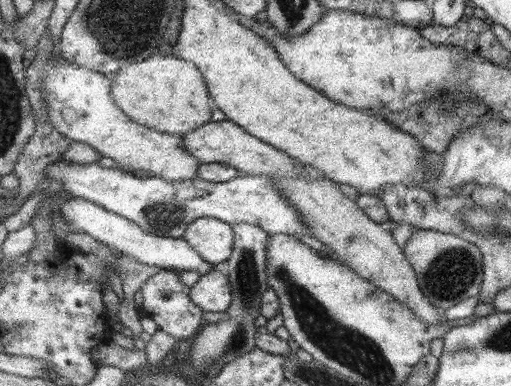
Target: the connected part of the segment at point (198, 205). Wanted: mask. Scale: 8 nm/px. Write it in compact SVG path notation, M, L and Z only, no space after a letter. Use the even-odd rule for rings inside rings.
M58 160L45 167L44 178L45 180L55 179L55 181L59 181L62 189L65 189L71 197L90 201L103 209L109 210L111 213L115 213L115 215L135 222L145 233L156 234L157 237L181 238L184 235L185 228L193 220L200 217L217 218L229 225L237 223L256 225L269 236L287 234L299 237L308 234L308 229L306 229L306 225L302 224L296 209L293 209L292 205L289 205L288 201L281 197L276 189L272 188L272 179L263 174L235 177L221 183L203 181L199 178L189 178L185 181L167 181L165 178L159 177L135 177L119 168L103 169L96 163L73 165L73 163L63 163L63 161Z

